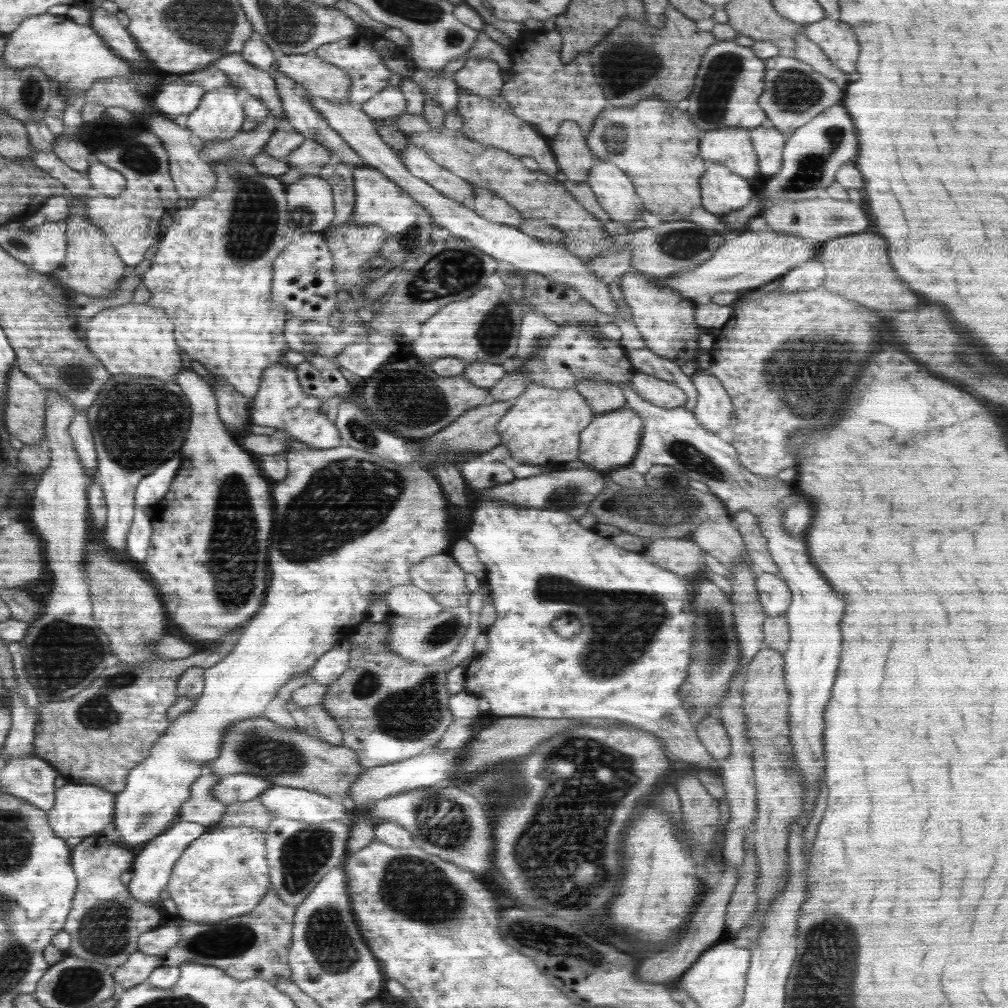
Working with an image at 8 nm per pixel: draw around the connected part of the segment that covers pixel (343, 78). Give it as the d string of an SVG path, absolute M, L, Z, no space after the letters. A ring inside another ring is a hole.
M314 52L308 54L278 54L274 69L284 76L300 83L312 95L330 99L334 103L348 101L350 78L346 72L334 64L328 64L316 57Z

